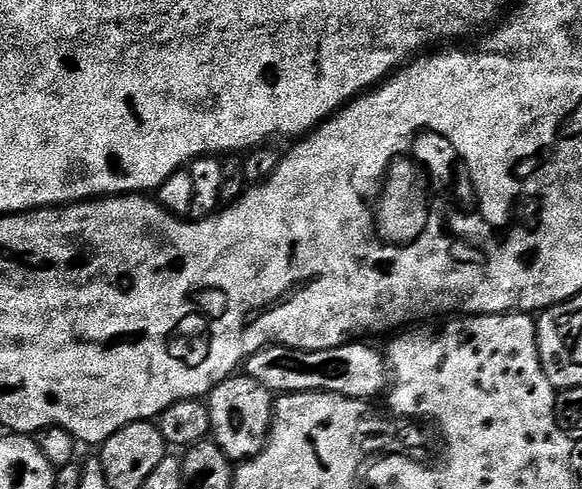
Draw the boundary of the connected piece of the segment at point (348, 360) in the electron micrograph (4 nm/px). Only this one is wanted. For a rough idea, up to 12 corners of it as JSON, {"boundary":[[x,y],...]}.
{"boundary":[[367,342],[302,352],[272,346],[245,375],[272,394],[371,402],[389,388]]}

